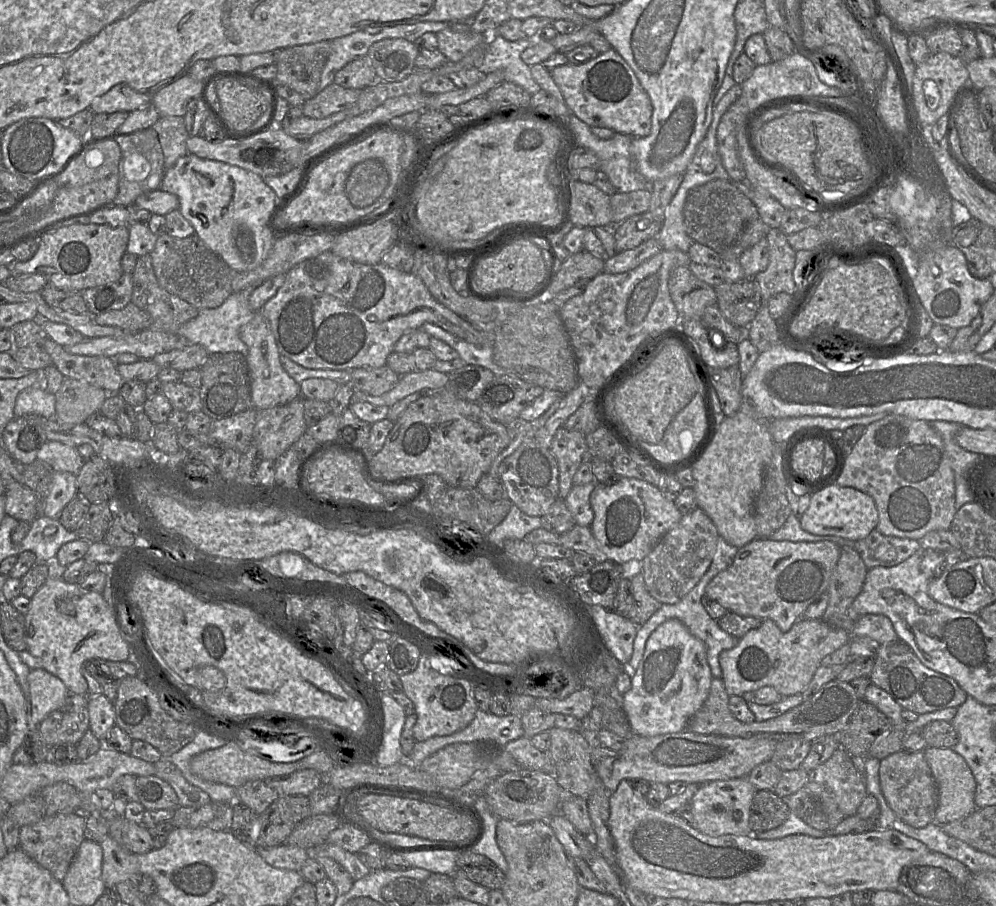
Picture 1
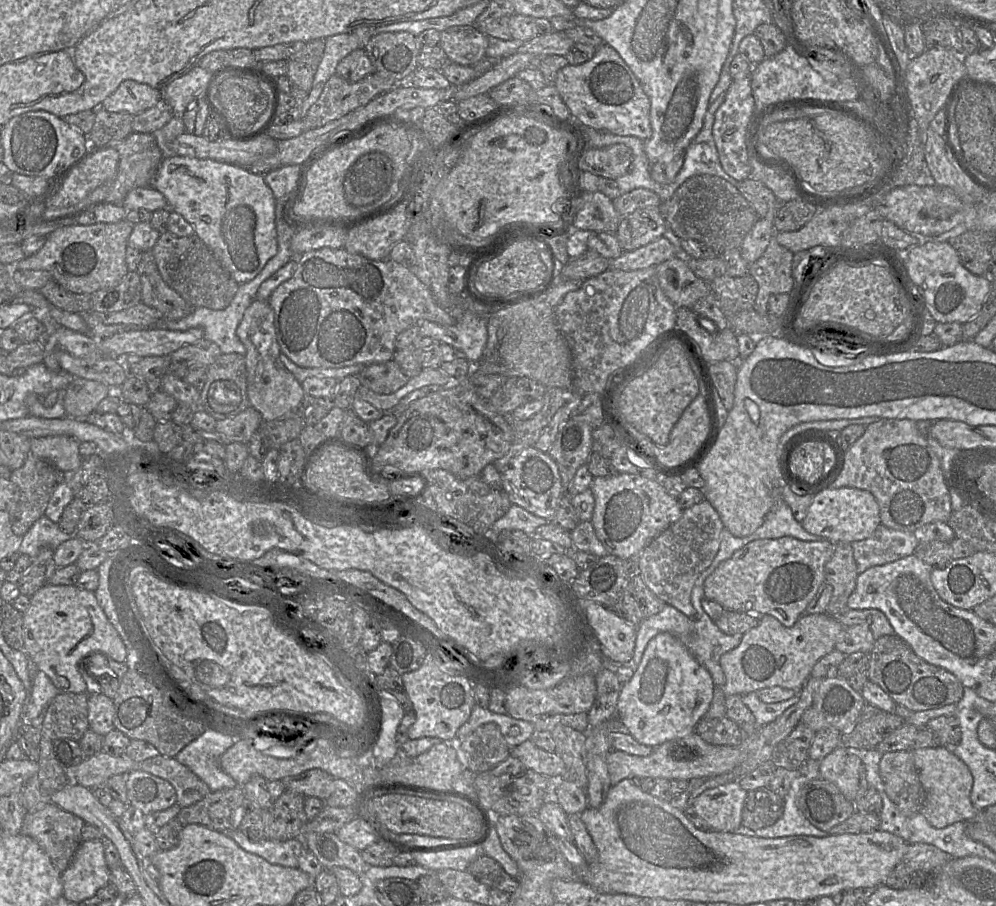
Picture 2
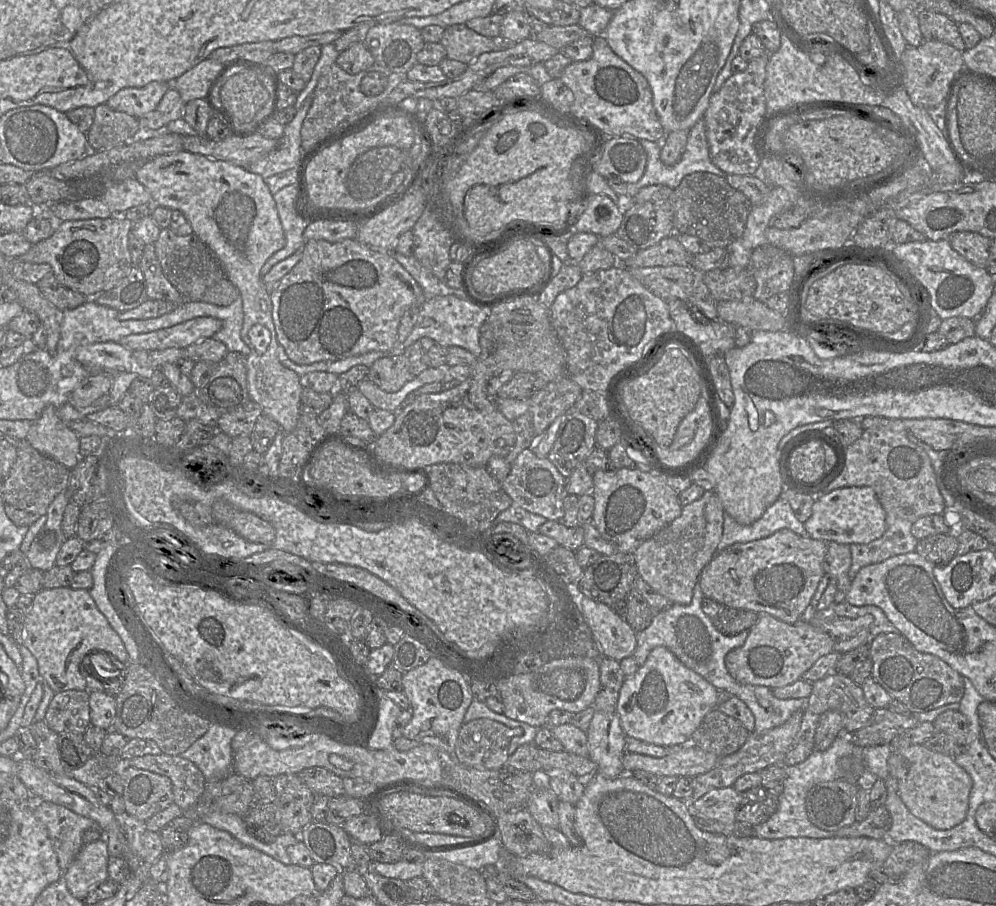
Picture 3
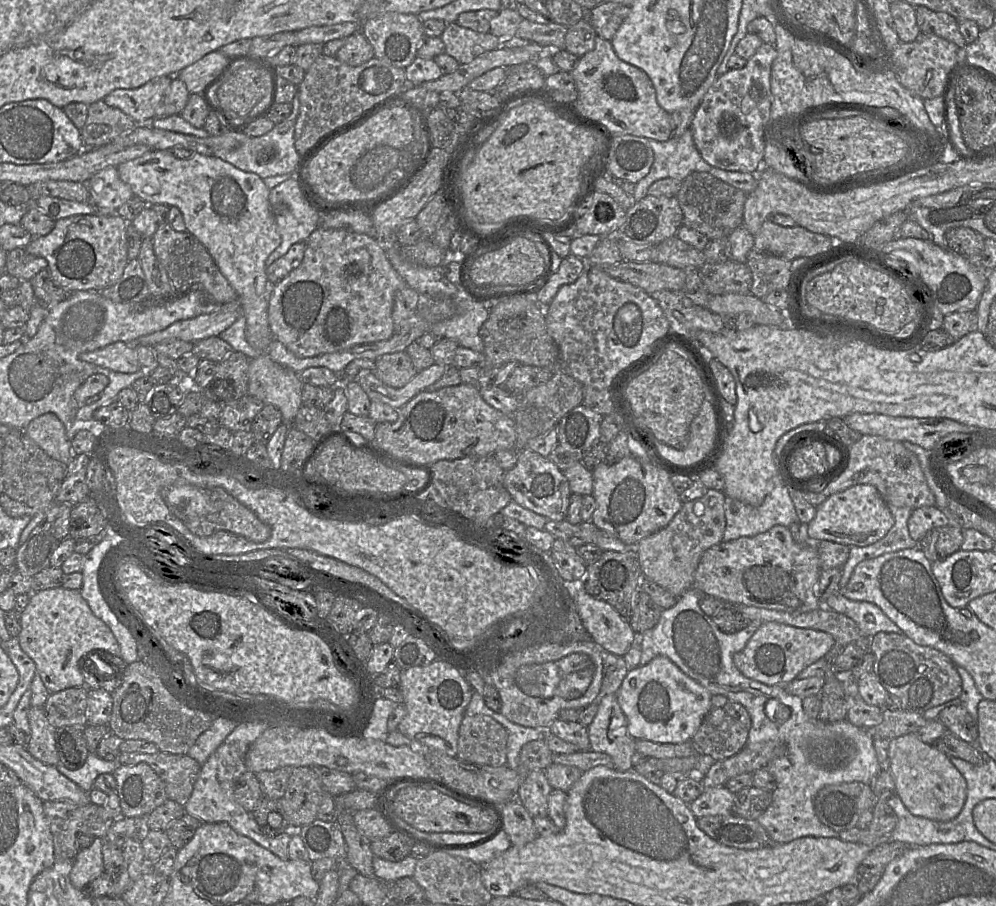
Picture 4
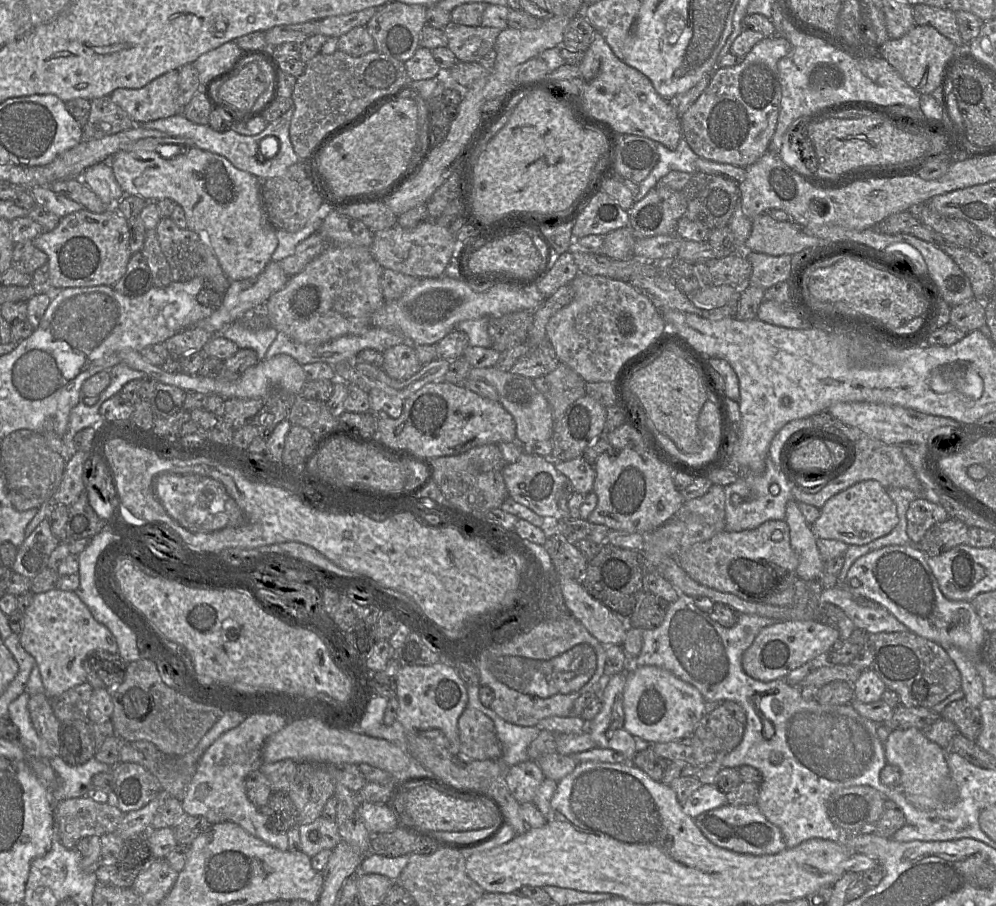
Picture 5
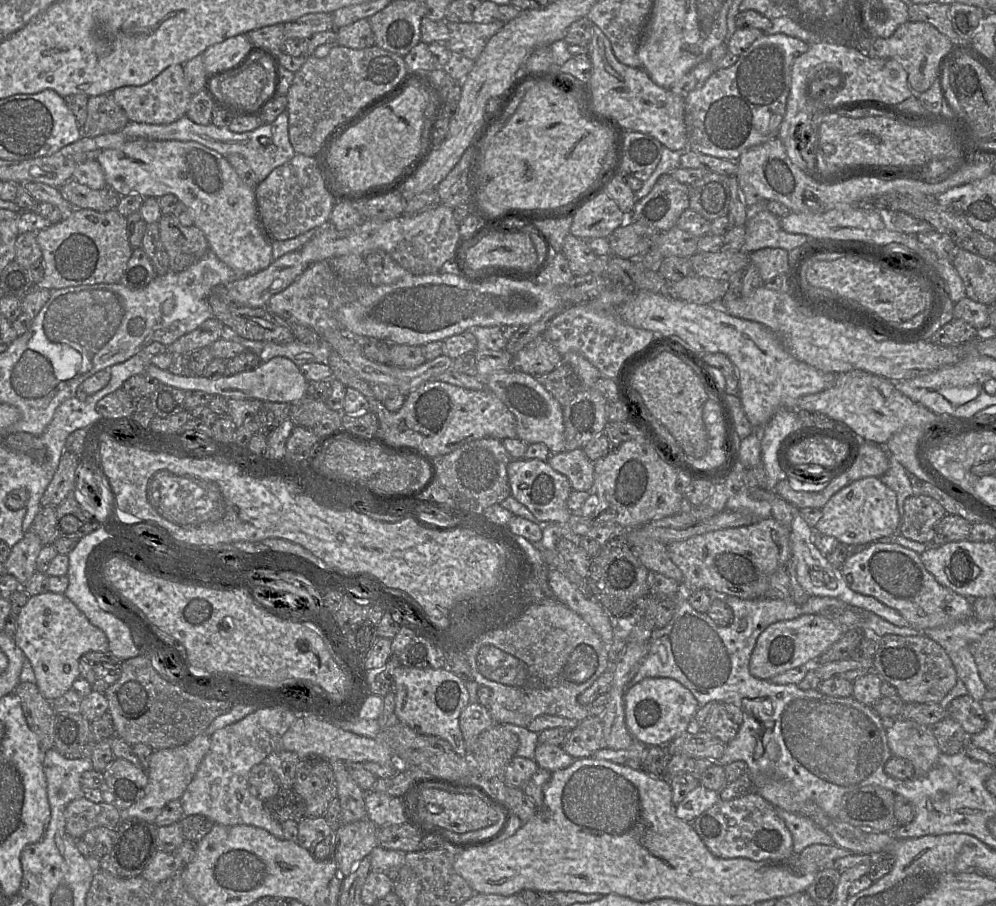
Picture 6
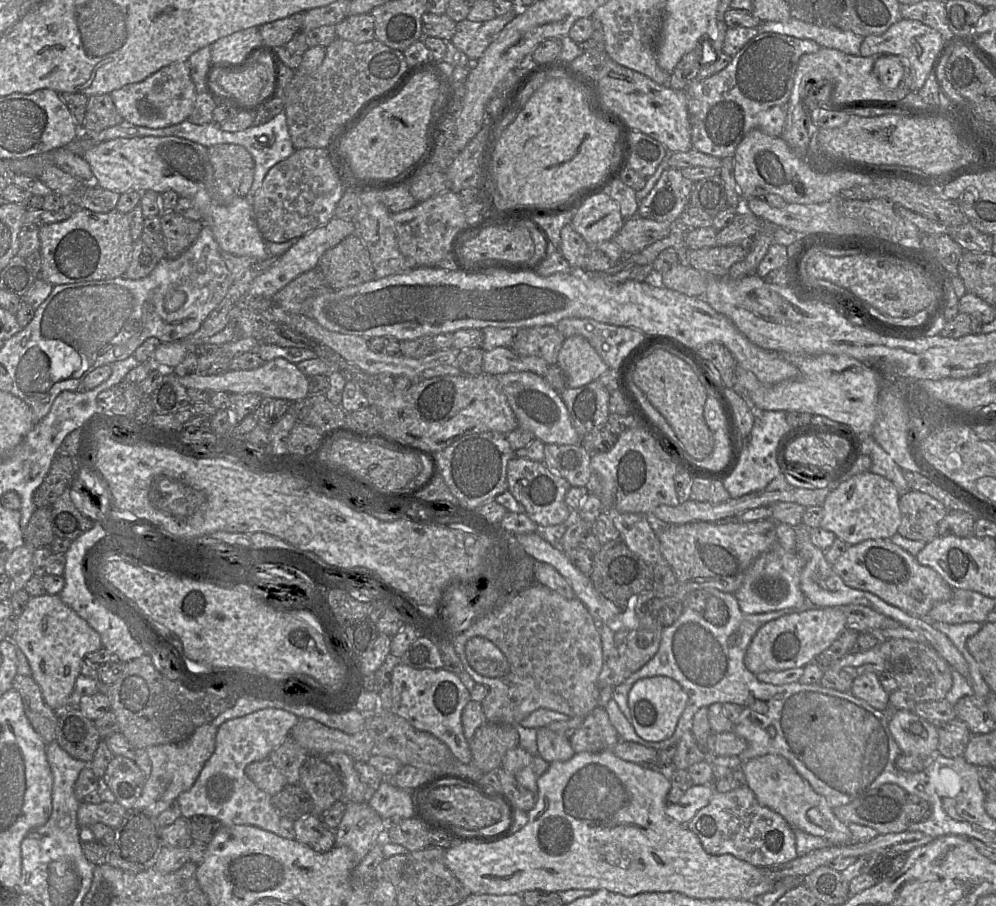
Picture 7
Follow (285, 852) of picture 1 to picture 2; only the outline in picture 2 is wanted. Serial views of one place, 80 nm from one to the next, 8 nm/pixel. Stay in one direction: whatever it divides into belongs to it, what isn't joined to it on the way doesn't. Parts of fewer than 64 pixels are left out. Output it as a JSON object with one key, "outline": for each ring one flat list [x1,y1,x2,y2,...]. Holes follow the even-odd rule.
{"outline":[[239,829,220,832,233,839,245,851,258,855,271,864,284,867,297,868,298,858,305,849,301,838,286,841,252,841]]}

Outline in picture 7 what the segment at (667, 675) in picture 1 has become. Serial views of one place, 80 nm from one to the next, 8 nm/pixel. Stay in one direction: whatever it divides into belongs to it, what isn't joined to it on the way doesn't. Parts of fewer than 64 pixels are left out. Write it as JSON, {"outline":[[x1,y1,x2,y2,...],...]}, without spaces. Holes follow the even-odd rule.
{"outline":[[668,676,642,678,635,682,628,696,631,724,642,739,660,742,674,734,687,703,687,693,674,679]]}

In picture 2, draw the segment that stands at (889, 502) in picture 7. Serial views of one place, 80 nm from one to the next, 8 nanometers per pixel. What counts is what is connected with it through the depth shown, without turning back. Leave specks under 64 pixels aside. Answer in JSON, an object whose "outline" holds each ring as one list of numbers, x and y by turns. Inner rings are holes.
{"outline":[[851,487,830,488,815,496,807,516,801,522,808,533,832,543,865,540,880,524,880,509,875,497,869,491]]}

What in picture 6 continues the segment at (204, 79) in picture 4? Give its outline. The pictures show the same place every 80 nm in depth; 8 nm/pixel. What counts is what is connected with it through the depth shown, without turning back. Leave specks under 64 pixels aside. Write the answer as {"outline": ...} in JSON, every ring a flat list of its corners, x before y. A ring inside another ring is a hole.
{"outline":[[239,34,208,47,202,53,205,77,236,64,252,46,246,34]]}

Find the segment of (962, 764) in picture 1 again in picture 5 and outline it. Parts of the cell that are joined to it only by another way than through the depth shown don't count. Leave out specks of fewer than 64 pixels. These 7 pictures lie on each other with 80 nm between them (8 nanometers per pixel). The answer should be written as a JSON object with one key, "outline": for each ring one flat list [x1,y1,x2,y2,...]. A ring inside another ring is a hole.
{"outline":[[907,728,907,729,896,729,891,730,888,734,887,740,885,742,885,756,888,764,897,766,900,771,901,775,901,791,903,792,905,798,916,808,920,810,934,810,934,809,941,809,941,808,948,808,951,807,958,799,959,792,956,783,950,776,949,767,946,761,946,754,950,751,945,751,943,748,941,748,936,743,930,741,928,738,925,737,925,735,922,733,922,731,918,728]]}

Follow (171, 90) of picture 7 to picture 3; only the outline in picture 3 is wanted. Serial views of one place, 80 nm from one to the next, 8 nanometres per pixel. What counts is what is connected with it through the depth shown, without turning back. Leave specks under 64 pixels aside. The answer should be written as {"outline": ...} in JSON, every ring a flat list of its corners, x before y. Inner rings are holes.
{"outline":[[150,82,143,87,123,88,110,97,105,105,138,119,157,107,170,86,165,82]]}

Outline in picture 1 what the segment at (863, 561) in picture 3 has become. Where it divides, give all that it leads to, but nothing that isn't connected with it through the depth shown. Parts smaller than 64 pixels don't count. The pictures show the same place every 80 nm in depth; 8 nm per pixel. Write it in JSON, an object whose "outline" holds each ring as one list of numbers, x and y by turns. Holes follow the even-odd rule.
{"outline":[[875,528,866,538,856,541,854,549,869,570,896,566,920,550,921,545,918,540,885,536]]}

